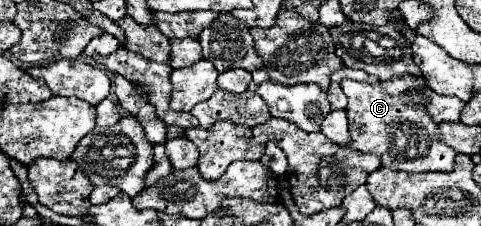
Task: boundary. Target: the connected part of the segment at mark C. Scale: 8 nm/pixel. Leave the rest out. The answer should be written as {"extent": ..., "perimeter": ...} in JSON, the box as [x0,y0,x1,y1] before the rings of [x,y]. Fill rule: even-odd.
{"extent":[342,75,458,173],"perimeter":[[[402,75],[388,83],[358,83],[344,79],[342,81],[344,95],[348,97],[348,123],[350,123],[350,147],[372,153],[380,159],[382,167],[394,171],[408,171],[408,173],[422,173],[442,169],[450,173],[454,169],[454,157],[458,155],[456,149],[444,145],[438,125],[432,123],[430,115],[424,111],[422,105],[406,105],[400,101],[400,95],[410,89],[426,87],[424,77]]]}

